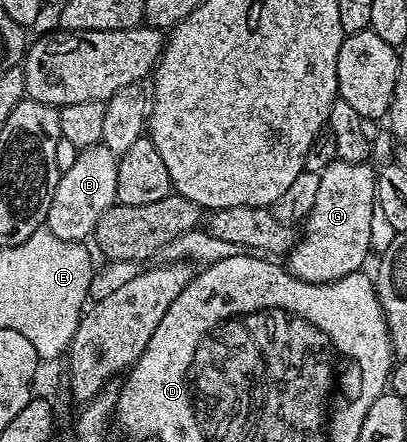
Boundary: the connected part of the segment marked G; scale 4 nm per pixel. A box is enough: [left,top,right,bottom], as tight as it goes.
[287,160,377,285]

